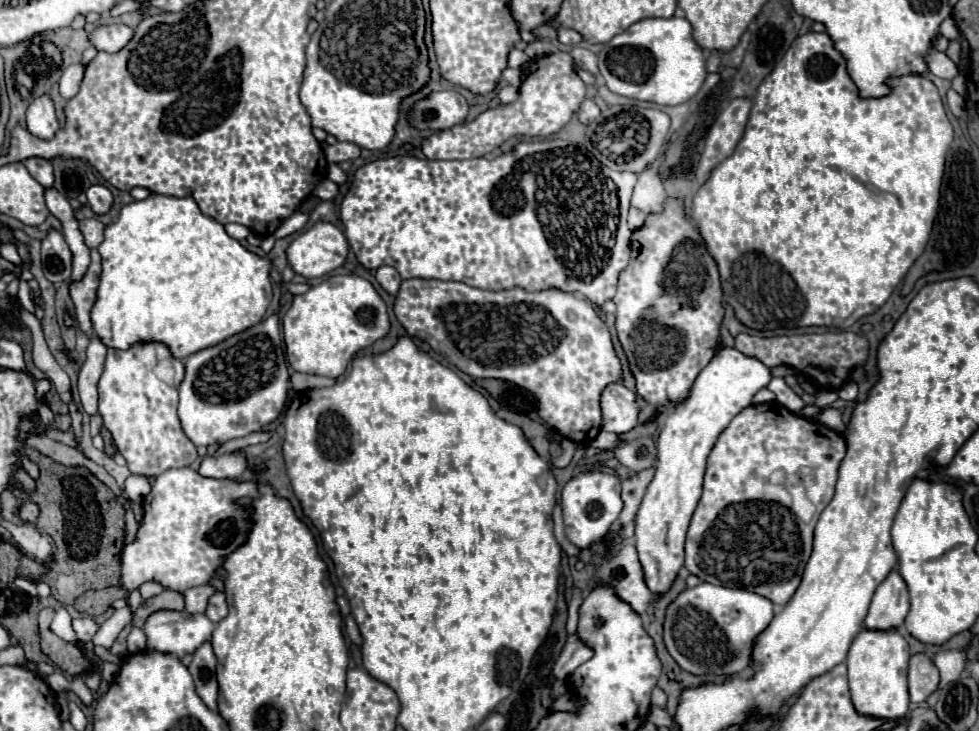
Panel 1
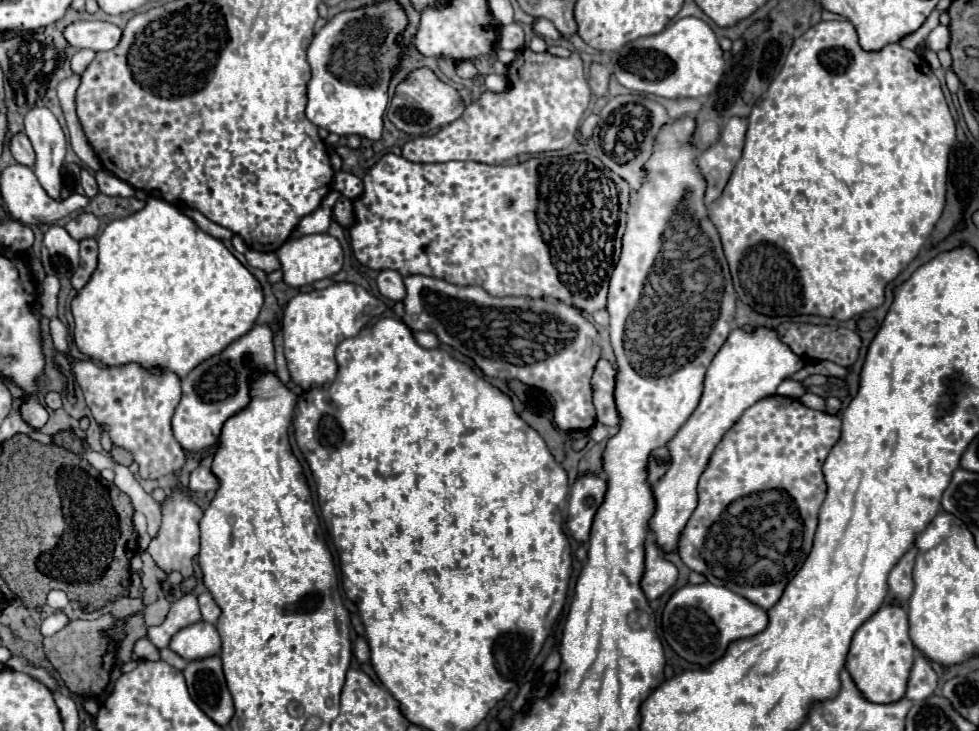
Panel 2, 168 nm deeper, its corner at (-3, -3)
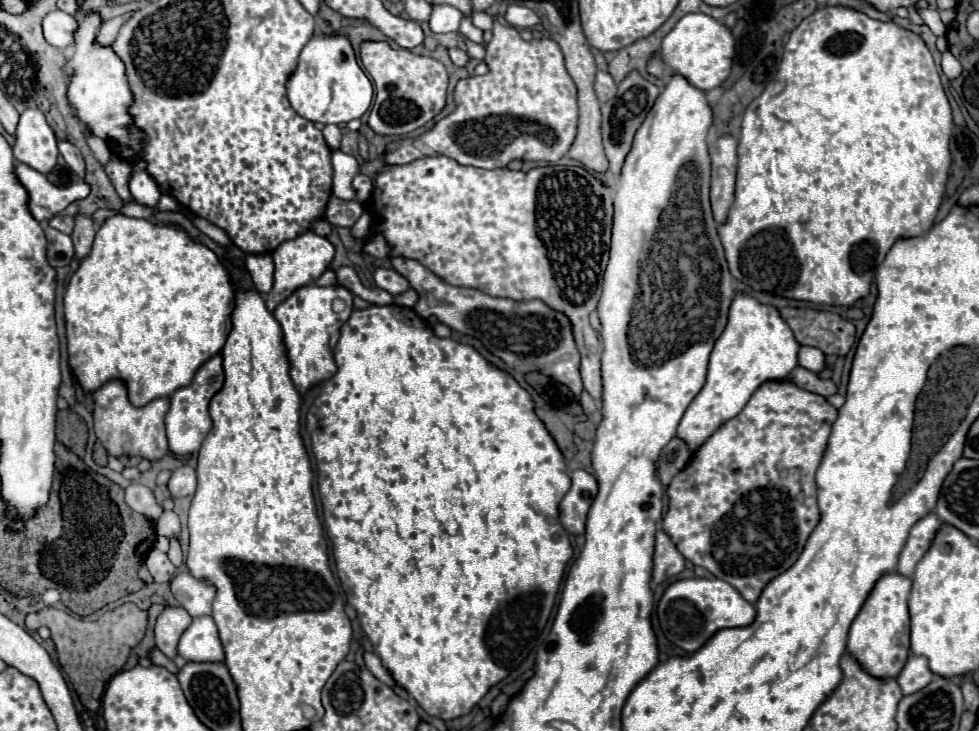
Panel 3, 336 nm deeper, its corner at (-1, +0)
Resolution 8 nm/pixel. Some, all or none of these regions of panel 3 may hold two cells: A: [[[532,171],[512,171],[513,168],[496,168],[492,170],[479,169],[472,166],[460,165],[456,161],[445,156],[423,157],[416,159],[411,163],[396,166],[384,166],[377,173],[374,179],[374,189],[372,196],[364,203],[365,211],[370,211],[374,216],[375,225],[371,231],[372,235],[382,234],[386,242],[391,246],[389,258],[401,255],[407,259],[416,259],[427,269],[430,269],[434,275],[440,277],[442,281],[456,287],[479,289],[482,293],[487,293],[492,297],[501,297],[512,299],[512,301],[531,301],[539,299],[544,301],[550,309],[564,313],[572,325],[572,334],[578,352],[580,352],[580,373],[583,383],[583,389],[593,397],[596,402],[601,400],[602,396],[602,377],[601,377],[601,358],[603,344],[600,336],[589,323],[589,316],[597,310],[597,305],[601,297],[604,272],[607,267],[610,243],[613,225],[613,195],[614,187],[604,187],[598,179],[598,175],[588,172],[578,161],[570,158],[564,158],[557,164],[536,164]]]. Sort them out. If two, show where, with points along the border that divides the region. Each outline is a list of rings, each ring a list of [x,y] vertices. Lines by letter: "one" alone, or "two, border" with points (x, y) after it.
A: one

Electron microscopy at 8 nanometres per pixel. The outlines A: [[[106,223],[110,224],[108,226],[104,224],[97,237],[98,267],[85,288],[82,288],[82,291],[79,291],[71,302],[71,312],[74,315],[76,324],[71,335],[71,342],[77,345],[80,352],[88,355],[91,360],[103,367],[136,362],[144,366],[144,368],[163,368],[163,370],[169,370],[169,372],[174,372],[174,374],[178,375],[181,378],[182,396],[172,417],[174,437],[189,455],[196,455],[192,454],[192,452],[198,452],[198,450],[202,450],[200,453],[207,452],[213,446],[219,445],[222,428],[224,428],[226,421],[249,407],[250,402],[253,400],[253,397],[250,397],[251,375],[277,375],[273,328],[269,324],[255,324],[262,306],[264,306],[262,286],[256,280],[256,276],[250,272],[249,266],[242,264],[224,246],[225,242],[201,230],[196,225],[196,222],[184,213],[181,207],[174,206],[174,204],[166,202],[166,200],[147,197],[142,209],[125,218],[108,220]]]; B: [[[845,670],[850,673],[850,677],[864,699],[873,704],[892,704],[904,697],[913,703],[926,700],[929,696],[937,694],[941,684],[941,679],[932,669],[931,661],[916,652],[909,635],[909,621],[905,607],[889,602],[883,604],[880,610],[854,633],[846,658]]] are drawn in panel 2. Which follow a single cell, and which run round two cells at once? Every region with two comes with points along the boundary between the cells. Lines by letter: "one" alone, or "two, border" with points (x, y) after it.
A: two, border (255, 325), (234, 339), (218, 353), (200, 361), (181, 379)
B: two, border (916, 653), (907, 678), (905, 696)

